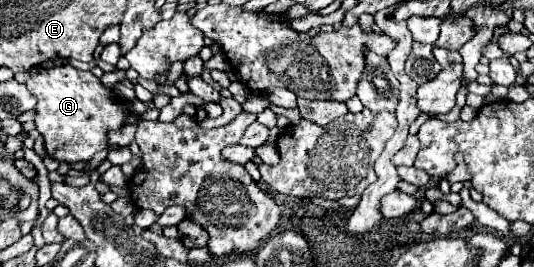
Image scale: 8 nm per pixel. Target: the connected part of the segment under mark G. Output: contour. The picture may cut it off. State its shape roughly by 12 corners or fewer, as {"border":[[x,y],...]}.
{"border":[[92,72],[30,76],[59,162],[90,160],[130,116]]}

